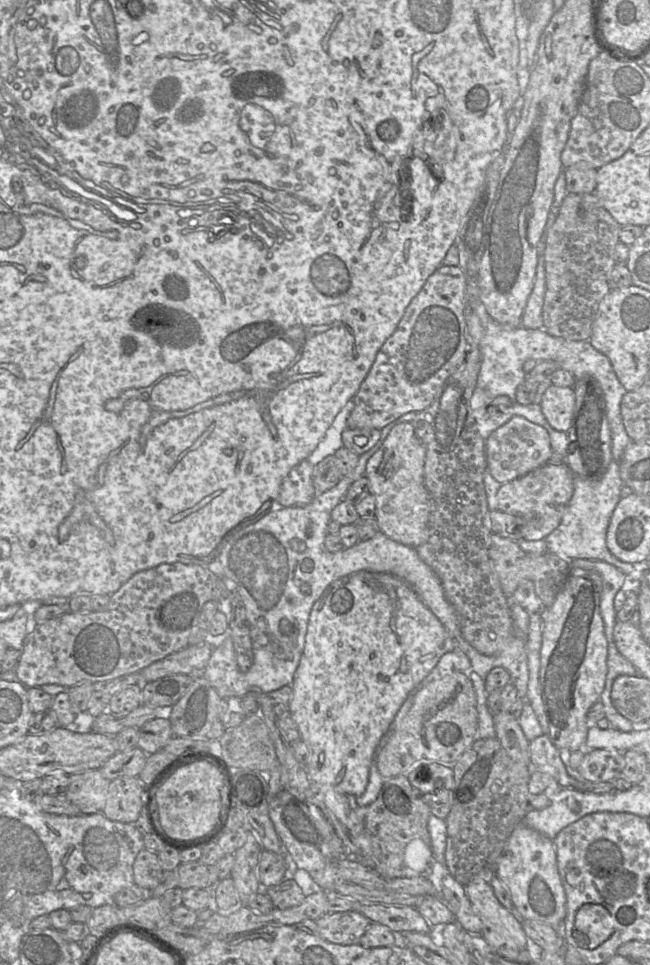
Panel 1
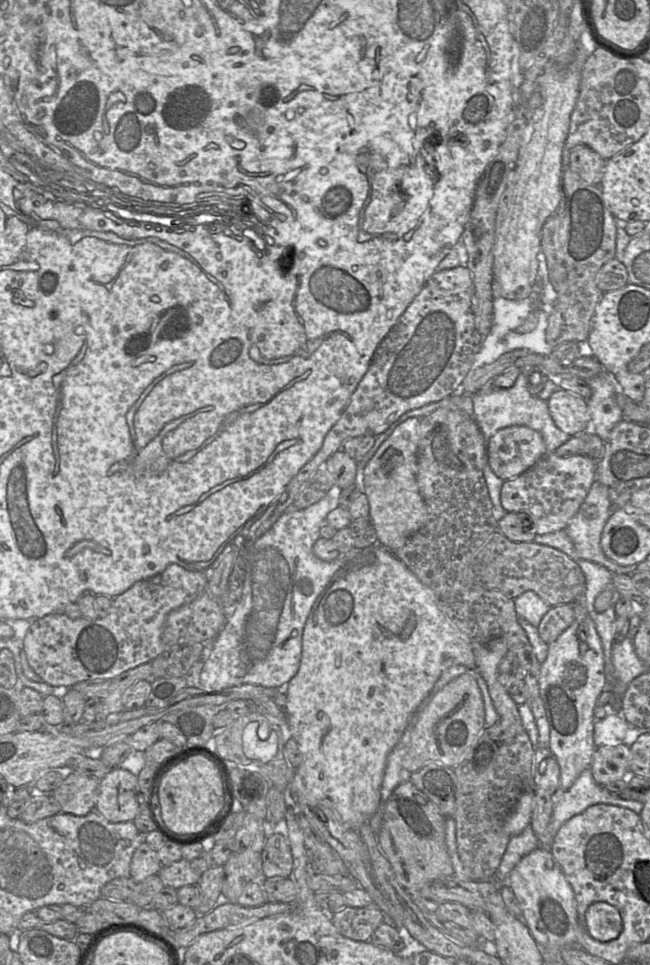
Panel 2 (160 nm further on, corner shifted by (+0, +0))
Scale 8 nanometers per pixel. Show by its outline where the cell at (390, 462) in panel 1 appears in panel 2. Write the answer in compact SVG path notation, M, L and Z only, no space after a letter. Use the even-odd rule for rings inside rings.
M417 417L409 418L401 423L381 444L372 459L365 466L365 494L369 500L370 521L375 528L378 544L362 549L352 561L336 573L315 600L304 626L299 670L284 687L284 692L287 696L285 715L290 729L290 736L297 742L302 755L302 761L296 768L296 772L301 777L308 791L317 799L321 800L322 804L337 813L342 821L354 830L358 830L376 813L381 803L380 792L387 758L400 741L410 718L415 714L422 702L431 694L441 674L448 668L456 665L462 665L468 669L476 668L474 648L470 639L441 610L434 593L392 552L404 547L409 539L422 529L428 521L427 505L422 497L417 481L419 427L420 418Z

